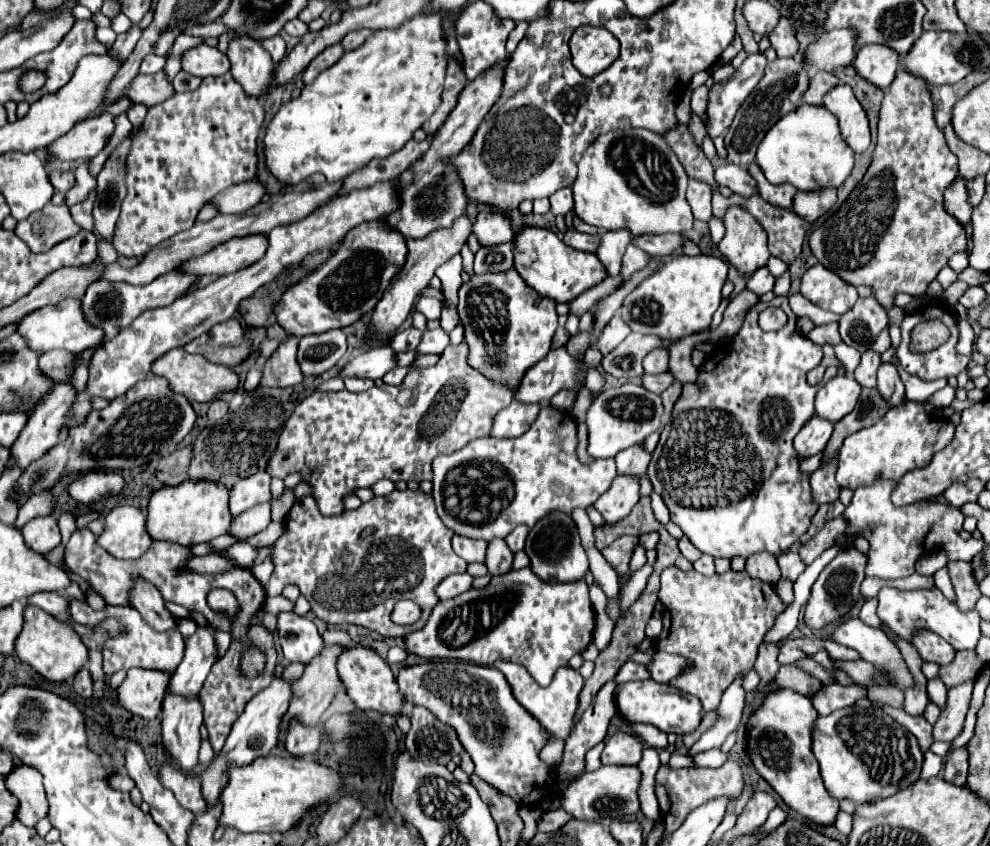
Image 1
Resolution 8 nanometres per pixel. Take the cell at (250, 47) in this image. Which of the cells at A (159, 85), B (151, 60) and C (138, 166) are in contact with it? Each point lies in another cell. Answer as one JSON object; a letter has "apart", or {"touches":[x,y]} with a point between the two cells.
{"A":"apart","B":"apart","C":{"touches":[243,87]}}

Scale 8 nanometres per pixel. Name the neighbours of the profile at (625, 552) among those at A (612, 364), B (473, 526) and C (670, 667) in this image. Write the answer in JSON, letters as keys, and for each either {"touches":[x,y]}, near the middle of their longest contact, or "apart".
{"A":"apart","B":"apart","C":"apart"}

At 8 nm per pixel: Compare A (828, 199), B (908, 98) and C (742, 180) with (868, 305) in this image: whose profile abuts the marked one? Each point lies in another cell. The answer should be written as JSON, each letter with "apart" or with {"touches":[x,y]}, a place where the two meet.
{"A":"apart","B":{"touches":[879,302]},"C":"apart"}

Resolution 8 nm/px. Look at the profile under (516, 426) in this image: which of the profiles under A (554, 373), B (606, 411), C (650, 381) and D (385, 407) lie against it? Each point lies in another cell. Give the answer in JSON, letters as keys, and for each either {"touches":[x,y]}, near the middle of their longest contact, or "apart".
{"A":{"touches":[524,403]},"B":"apart","C":"apart","D":{"touches":[498,413]}}

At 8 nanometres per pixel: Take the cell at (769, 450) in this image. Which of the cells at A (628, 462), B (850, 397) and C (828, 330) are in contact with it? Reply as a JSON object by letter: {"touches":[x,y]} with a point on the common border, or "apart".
{"A":{"touches":[648,464]},"B":{"touches":[819,389]},"C":{"touches":[813,341]}}

